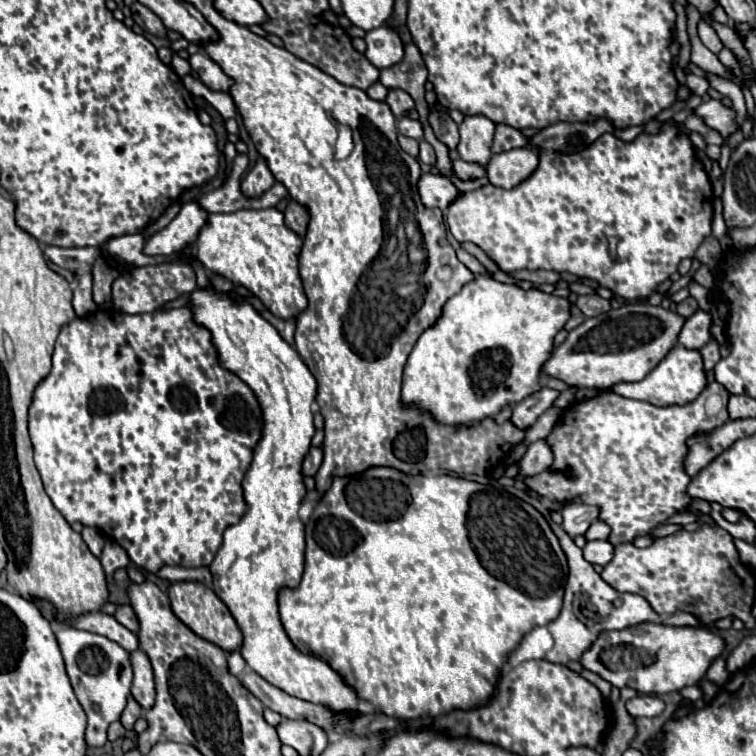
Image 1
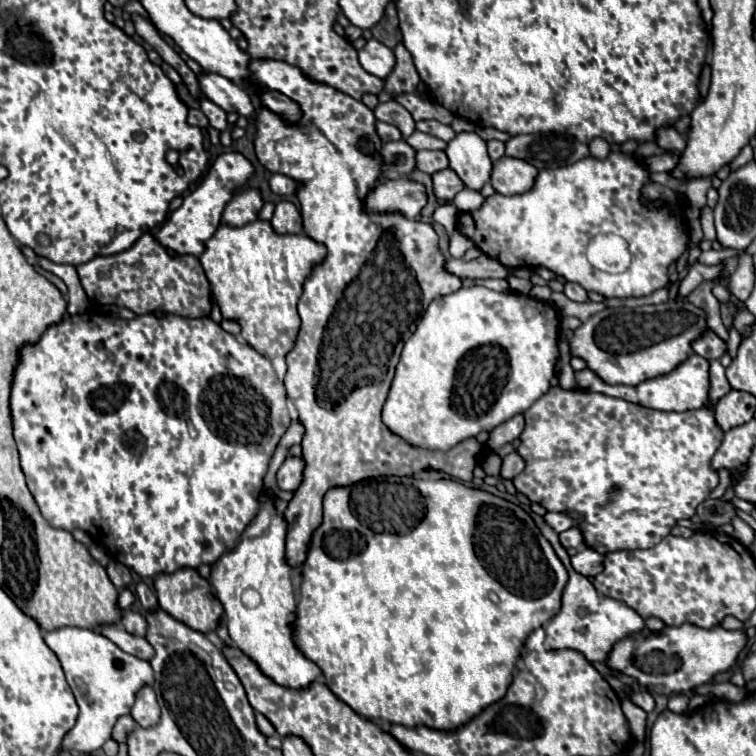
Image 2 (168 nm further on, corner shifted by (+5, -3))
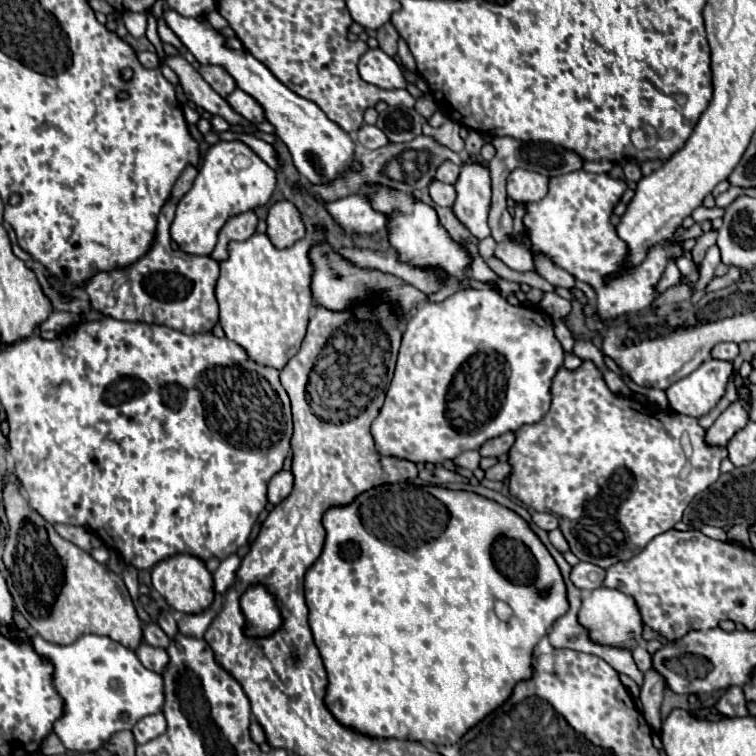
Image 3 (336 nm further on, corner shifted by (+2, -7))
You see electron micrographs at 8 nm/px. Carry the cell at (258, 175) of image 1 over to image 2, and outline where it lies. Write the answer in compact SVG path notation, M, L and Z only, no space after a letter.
M248 188L248 190L236 192L224 208L222 222L230 224L230 226L250 224L258 218L262 204L264 204L264 200L262 200L262 194L258 188Z

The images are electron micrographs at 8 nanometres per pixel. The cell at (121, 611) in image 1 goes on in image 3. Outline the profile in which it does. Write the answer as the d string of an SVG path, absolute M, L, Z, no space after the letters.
M145 624L145 628L143 628L143 640L147 644L151 644L151 646L157 646L157 648L167 648L169 646L167 634L157 624Z

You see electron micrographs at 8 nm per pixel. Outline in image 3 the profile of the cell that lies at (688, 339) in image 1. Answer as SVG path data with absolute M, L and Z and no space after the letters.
M719 342L711 354L713 358L719 358L719 360L735 360L735 356L739 354L739 346L735 342Z

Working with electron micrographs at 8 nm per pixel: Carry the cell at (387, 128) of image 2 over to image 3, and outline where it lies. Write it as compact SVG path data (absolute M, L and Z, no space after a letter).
M363 124L363 126L357 130L357 142L363 144L365 148L369 148L369 150L375 150L375 148L385 146L389 140L387 140L387 136L385 136L377 126Z

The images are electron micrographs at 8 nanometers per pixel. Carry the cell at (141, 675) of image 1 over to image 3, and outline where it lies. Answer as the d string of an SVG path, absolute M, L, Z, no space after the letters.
M161 712L157 714L151 714L151 716L145 716L141 718L135 726L133 726L133 736L135 736L135 742L137 744L145 744L149 740L153 740L155 736L161 736L167 728L167 722L165 722L165 716Z

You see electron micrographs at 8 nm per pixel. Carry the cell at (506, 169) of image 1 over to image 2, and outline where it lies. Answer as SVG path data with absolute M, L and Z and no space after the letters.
M502 156L494 162L490 184L498 194L522 194L532 188L536 174L538 170L526 160Z

